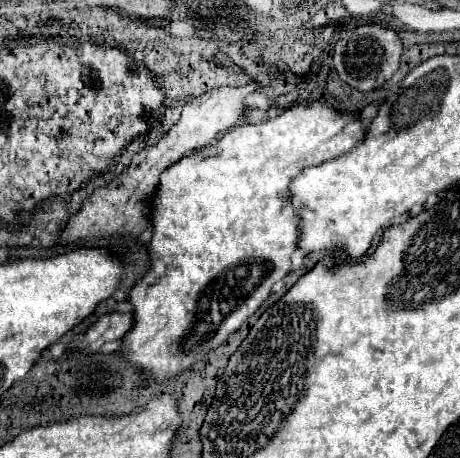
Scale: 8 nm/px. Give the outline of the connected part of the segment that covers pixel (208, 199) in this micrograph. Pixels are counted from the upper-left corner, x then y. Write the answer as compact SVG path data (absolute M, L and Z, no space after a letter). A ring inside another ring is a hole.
M316 99L310 105L290 107L274 119L234 127L216 145L190 153L164 171L158 193L152 197L154 235L148 245L152 267L130 291L134 327L124 337L122 355L154 379L164 381L238 331L270 295L272 285L284 279L292 267L290 257L300 239L300 215L292 205L290 181L304 167L348 153L364 141L366 131L358 113L338 111Z

